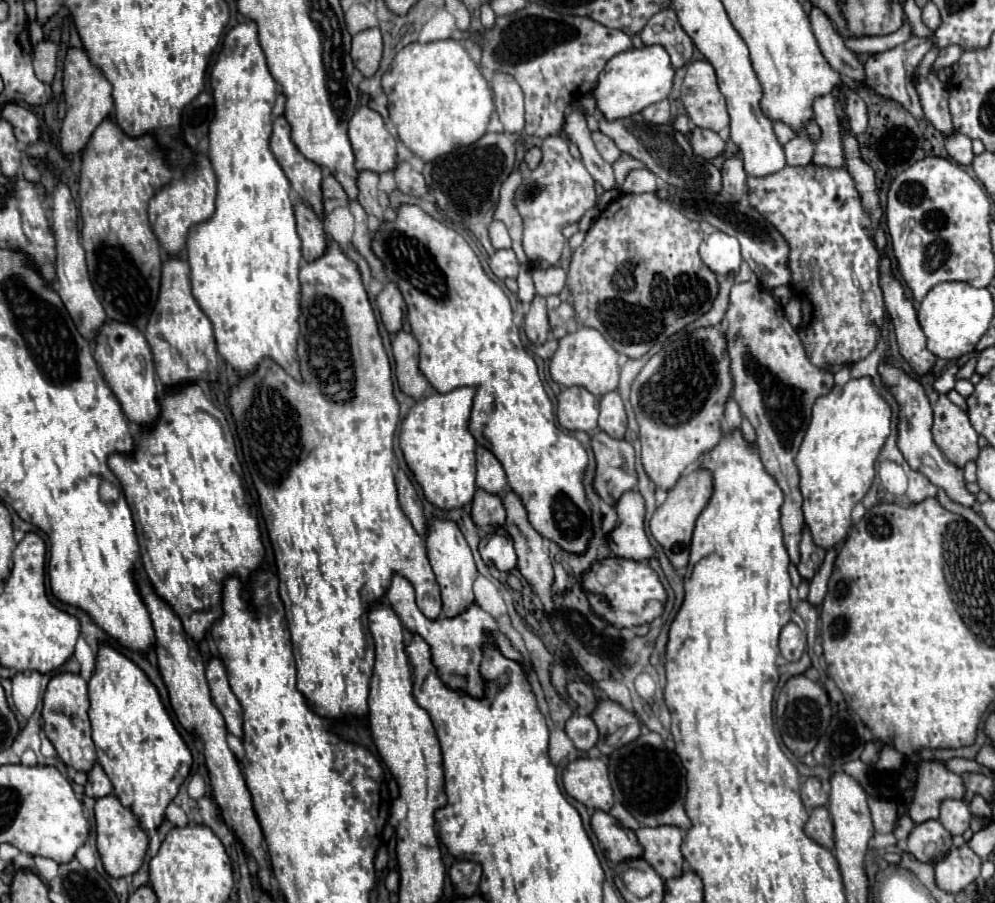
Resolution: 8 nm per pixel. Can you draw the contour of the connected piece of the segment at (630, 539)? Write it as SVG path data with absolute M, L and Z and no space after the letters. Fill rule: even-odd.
M639 491L625 493L615 505L619 519L611 533L613 553L623 559L651 559L653 547L645 535L645 501Z

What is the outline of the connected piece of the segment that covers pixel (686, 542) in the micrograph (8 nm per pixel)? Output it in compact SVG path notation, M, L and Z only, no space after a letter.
M695 469L691 473L685 473L685 475L679 477L675 487L667 491L665 503L661 507L657 507L657 511L653 513L653 517L649 521L649 529L651 529L653 537L659 541L659 545L663 547L665 555L669 557L669 561L673 563L675 569L687 567L693 527L695 527L695 521L697 521L699 513L709 503L711 495L713 495L713 475L711 475L711 471Z

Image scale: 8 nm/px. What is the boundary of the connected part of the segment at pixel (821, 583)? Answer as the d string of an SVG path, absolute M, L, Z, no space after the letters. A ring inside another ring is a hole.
M832 548L826 552L823 565L821 569L817 571L817 575L811 579L811 587L809 587L809 603L813 605L821 605L823 597L825 597L825 591L827 591L827 581L831 577L837 552L836 549Z

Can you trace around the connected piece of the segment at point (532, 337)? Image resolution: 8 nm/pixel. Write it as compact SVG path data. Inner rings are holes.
M537 295L531 303L531 309L525 317L525 335L531 343L535 345L543 345L549 333L549 321L547 321L547 307L545 307L545 299L541 295Z

